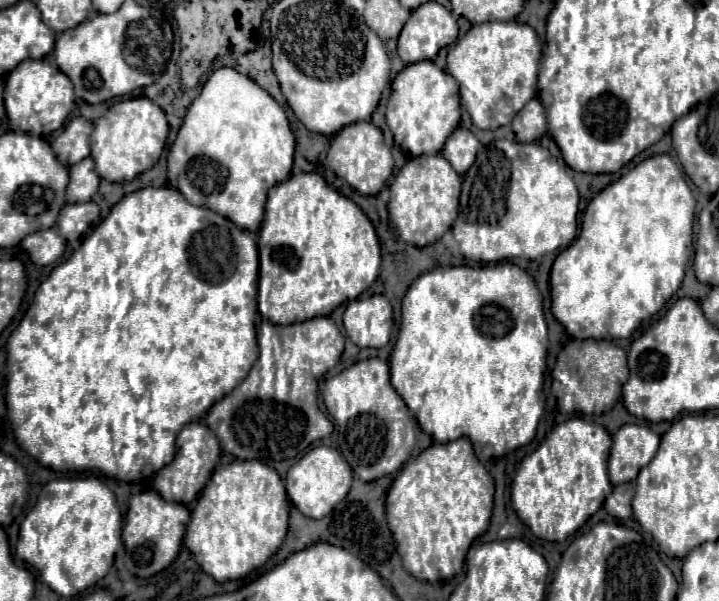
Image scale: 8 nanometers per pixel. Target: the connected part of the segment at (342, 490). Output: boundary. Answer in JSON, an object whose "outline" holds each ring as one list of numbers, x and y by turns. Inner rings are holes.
{"outline":[[316,446,306,452,286,476,286,492,292,504,308,518,324,518,332,512,332,508,346,498,352,486,352,468,344,460,344,456,330,446]]}

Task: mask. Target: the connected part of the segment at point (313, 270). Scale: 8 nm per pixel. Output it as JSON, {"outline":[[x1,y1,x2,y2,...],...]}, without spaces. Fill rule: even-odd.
{"outline":[[294,174,288,180,280,182,276,188,272,188,272,192,268,192,268,202,266,202,266,216,264,216,264,224,260,230,260,240,258,240,258,252,260,252,260,282,258,282,258,310,262,314,262,318,270,320,272,324,294,324,294,322,304,322,316,316,328,316,336,306,340,306,346,300,356,300,378,276,378,268,380,268,380,244,374,232,372,222,368,220,368,216,346,196,342,196,340,192,336,192,334,188,330,188,322,176,318,174]]}

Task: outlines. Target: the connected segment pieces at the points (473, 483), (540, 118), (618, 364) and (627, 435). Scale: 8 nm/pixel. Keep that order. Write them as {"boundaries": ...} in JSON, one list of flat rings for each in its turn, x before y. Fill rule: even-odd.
{"boundaries":[[[458,438,446,444,432,444,420,456,408,460,394,478,386,498,386,520,402,556,404,568,418,580,438,582,450,580,464,568,466,552,472,540,488,530,494,500,494,480,480,464,468,438]],[[532,98,512,120,518,142,536,142,546,132,546,114,538,98]],[[572,340,558,356,552,372,551,390,558,410,565,415,598,416,608,412,620,398,620,388,628,380,626,352,608,340]],[[624,424,612,436,612,450,608,460,610,482,622,484,636,480,640,468,652,460,660,444,660,436,654,434,648,426]]]}

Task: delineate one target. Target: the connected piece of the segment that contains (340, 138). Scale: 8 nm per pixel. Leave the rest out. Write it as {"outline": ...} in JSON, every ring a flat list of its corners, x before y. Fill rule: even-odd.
{"outline":[[356,122,344,126,334,136,328,150,328,166,334,170,336,176,346,180,354,190,370,196,370,194,378,194,386,186,394,168,394,160,388,146,384,144,384,136,380,128,376,128,372,122]]}

